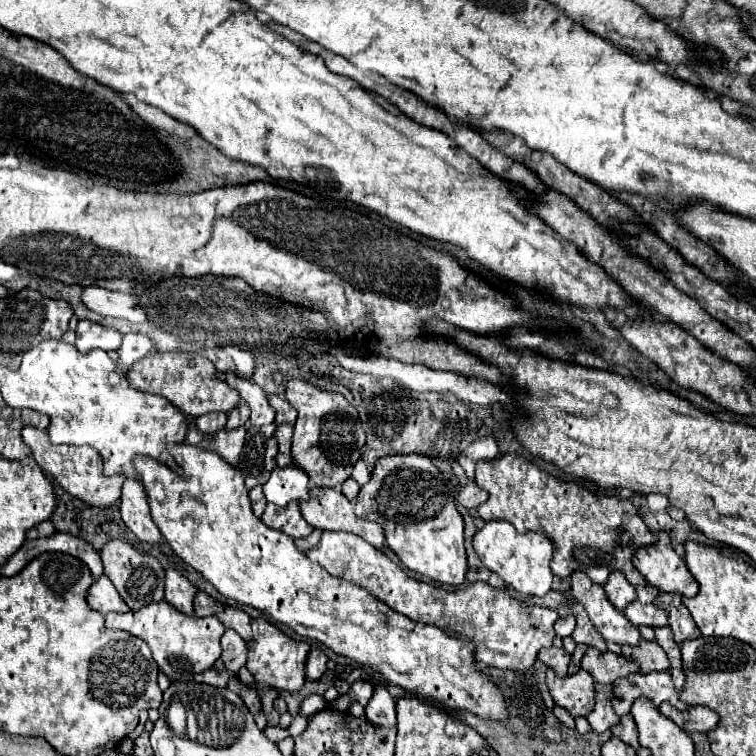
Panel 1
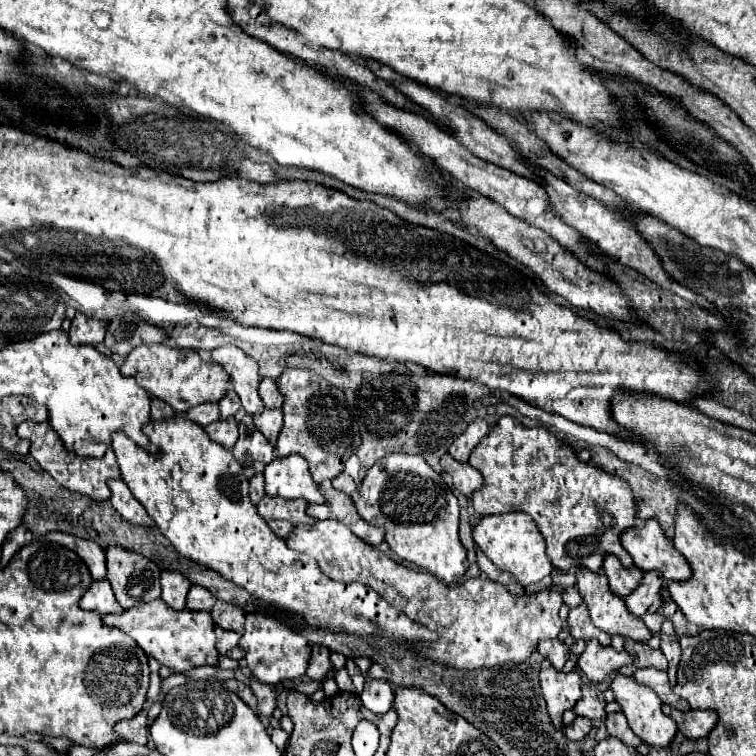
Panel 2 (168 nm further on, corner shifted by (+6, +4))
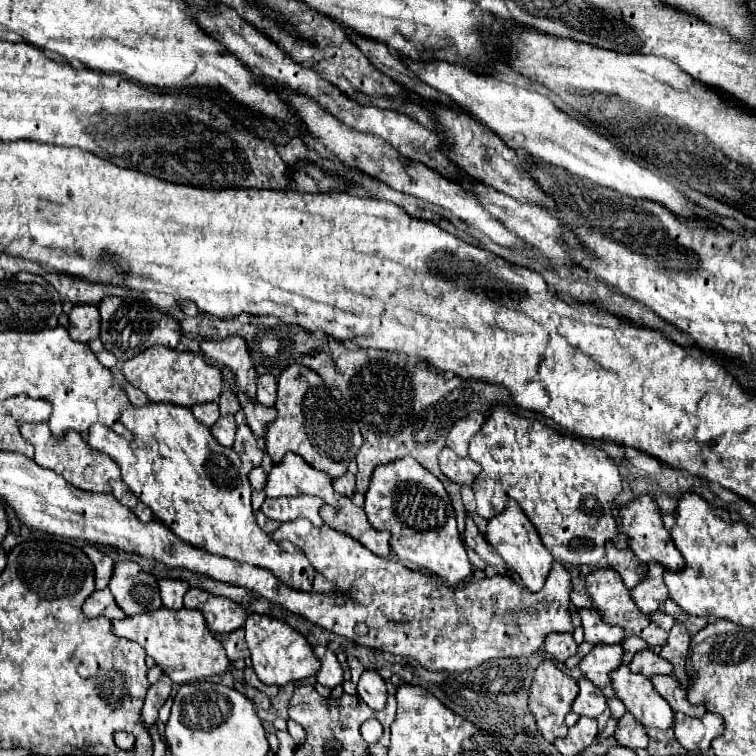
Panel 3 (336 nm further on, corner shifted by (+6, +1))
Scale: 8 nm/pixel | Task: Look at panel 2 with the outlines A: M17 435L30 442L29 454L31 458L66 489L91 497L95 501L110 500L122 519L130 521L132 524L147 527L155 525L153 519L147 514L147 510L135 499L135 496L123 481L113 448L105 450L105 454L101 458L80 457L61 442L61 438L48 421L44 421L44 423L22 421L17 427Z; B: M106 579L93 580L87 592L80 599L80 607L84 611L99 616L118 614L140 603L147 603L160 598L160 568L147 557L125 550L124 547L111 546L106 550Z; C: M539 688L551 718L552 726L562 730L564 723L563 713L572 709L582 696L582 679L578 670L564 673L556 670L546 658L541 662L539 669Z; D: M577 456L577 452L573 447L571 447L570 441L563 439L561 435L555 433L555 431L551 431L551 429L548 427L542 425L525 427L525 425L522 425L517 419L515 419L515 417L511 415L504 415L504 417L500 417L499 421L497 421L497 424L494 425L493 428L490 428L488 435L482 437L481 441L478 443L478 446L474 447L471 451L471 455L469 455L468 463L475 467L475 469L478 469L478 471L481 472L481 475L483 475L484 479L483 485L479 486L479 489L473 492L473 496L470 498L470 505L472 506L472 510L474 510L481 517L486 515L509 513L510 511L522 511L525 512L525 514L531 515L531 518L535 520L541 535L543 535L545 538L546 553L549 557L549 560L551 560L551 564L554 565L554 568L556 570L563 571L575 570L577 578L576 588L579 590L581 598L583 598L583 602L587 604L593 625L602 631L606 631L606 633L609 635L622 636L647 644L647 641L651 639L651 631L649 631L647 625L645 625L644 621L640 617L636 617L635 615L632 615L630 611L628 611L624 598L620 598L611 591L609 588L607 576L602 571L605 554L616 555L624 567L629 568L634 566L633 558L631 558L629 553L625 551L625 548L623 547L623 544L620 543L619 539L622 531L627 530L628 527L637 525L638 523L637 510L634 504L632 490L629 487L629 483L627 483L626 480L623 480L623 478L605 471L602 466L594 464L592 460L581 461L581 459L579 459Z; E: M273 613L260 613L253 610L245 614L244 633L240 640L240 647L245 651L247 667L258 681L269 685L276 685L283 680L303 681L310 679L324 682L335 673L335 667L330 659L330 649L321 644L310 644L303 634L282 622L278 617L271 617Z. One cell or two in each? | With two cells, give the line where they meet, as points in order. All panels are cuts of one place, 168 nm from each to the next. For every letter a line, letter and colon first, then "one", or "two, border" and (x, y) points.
A: two, border (121, 478), (111, 478), (107, 482), (110, 499)
B: two, border (106, 577), (116, 601), (124, 609)
C: one
D: two, border (574, 569), (581, 566), (589, 570), (601, 570)
E: two, border (312, 644), (309, 661), (305, 678)

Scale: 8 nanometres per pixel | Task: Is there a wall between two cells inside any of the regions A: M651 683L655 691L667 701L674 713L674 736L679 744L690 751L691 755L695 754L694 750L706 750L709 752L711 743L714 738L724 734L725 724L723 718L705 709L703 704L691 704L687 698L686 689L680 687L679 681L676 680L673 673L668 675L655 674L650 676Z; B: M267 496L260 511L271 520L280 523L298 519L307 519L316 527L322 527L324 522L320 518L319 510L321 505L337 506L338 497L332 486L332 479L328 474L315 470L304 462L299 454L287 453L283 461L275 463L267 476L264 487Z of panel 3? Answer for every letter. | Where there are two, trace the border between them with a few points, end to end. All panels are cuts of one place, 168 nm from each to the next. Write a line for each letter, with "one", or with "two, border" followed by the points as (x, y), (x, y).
A: two, border (708, 711), (699, 717), (686, 715), (678, 711), (674, 713)
B: two, border (267, 497), (310, 494), (315, 495), (324, 503)

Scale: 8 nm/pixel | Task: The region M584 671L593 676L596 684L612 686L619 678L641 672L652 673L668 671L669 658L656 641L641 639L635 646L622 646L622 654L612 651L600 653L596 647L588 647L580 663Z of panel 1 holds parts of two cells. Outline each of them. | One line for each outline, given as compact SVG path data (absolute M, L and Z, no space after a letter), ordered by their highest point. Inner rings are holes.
M641 639L635 646L622 646L622 656L629 661L638 663L641 673L668 671L670 669L669 658L656 641Z
M596 647L587 648L580 665L584 671L593 676L596 684L602 683L606 686L612 686L616 679L640 672L638 663L629 661L622 654L615 654L609 650L600 653Z

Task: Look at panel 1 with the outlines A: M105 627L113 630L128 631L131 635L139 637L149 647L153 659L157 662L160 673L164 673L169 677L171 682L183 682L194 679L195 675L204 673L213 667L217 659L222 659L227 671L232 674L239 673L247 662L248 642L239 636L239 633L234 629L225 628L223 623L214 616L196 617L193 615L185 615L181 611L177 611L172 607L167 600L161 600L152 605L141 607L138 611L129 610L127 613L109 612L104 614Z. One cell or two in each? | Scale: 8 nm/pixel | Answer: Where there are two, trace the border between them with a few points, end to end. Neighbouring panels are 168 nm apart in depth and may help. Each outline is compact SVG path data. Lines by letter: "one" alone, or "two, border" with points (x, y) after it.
A: two, border (226, 628), (219, 640), (221, 657)

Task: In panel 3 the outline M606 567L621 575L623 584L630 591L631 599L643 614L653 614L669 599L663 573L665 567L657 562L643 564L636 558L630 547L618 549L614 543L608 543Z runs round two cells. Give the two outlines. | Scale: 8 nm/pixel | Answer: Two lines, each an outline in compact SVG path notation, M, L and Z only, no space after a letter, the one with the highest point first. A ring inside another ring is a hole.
M608 543L605 553L606 567L621 575L623 584L629 591L646 578L648 565L641 563L630 547L618 549L614 543Z
M657 562L648 563L646 578L630 590L631 599L643 614L653 614L669 599L667 585L663 573L665 567Z

